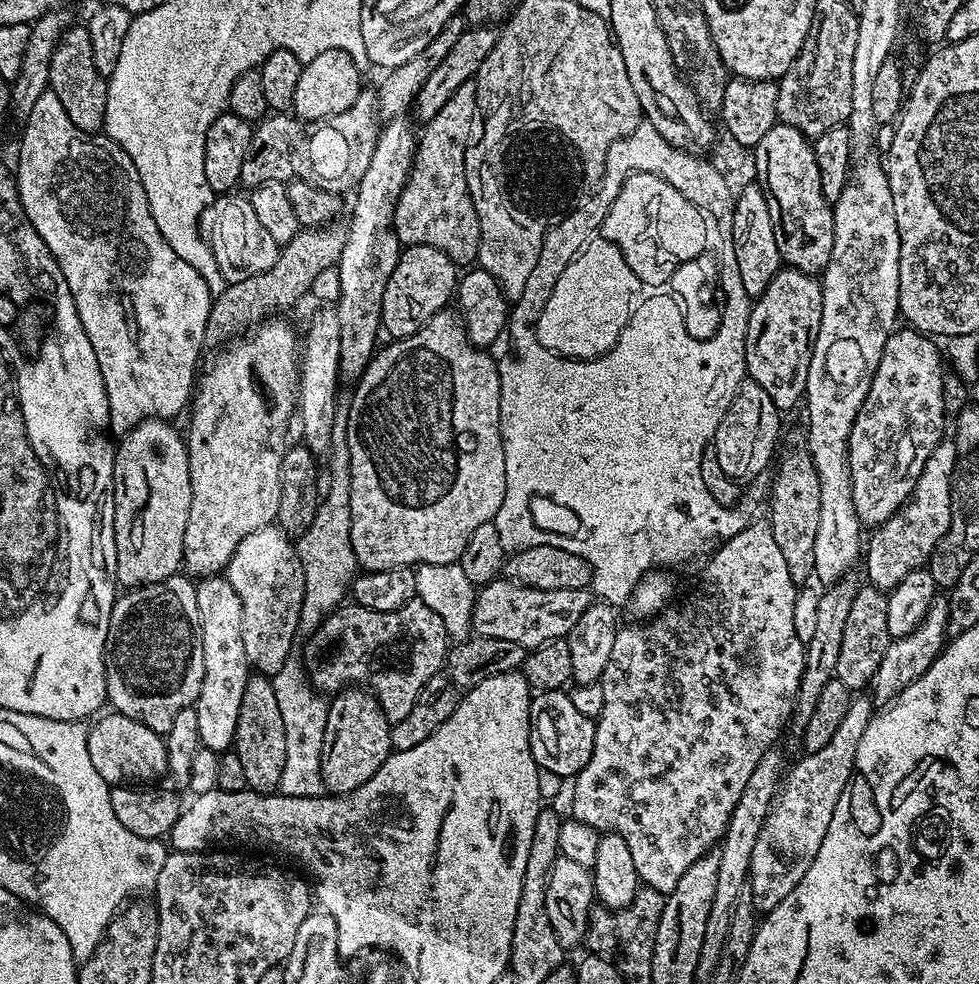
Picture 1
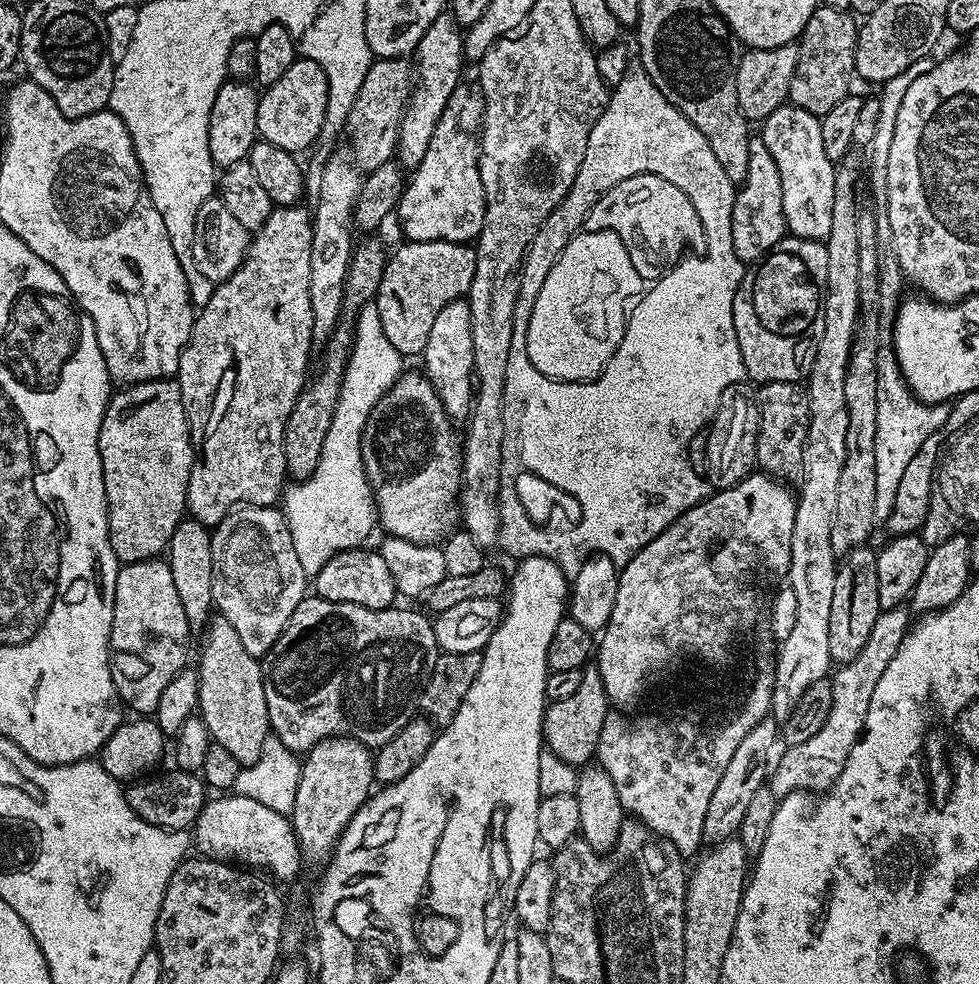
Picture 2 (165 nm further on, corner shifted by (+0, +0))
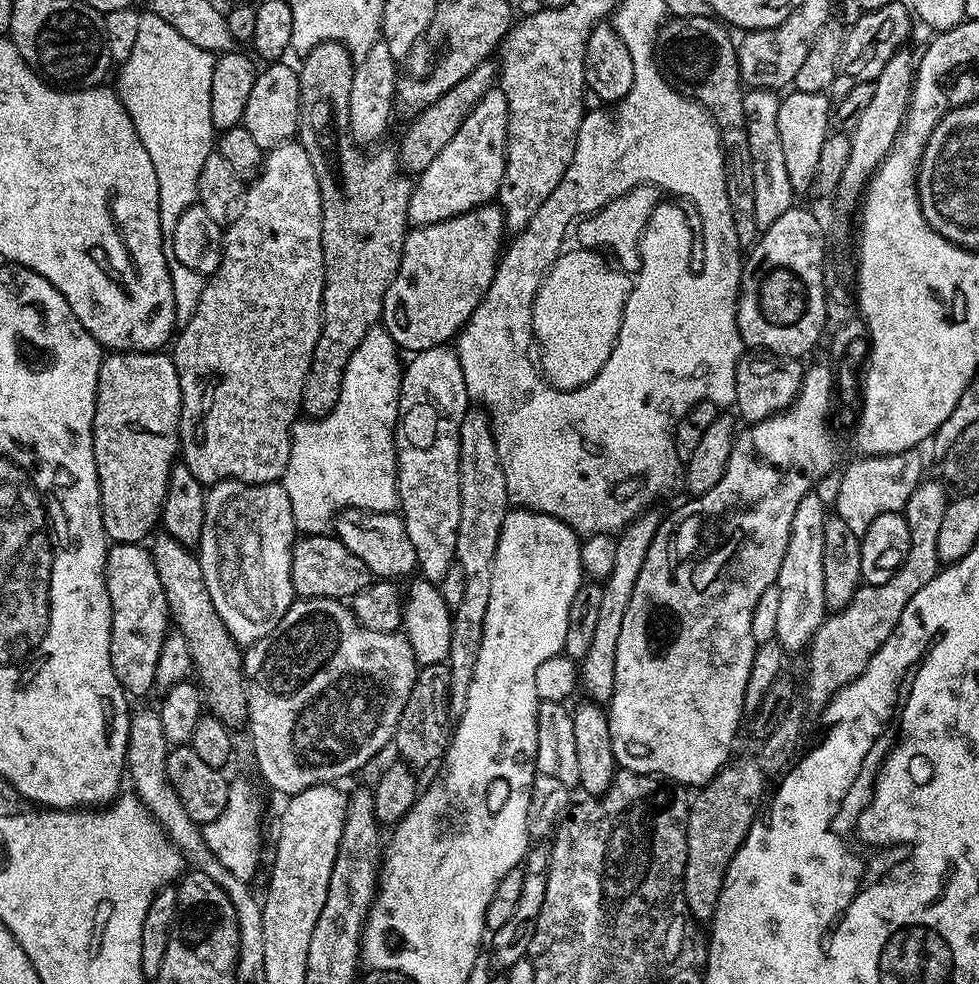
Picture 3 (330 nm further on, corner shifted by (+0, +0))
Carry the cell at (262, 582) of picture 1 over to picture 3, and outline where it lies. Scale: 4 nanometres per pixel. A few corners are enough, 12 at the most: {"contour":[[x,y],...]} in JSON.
{"contour":[[283,483],[207,489],[198,559],[226,630],[294,603]]}

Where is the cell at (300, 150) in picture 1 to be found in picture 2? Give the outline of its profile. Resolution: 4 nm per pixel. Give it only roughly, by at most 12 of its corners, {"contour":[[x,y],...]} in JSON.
{"contour":[[373,59],[346,121],[365,173],[395,157],[407,59]]}

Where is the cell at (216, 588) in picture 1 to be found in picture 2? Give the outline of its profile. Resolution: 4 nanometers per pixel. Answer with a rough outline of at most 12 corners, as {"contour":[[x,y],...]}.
{"contour":[[181,520],[166,563],[193,633],[214,615],[209,525]]}

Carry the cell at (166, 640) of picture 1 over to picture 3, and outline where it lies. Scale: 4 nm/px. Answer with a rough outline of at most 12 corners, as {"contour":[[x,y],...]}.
{"contour":[[113,543],[112,669],[153,691],[170,631],[151,551]]}

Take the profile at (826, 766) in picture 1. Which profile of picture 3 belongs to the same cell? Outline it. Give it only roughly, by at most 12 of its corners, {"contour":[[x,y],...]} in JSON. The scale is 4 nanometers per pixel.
{"contour":[[928,478],[902,511],[910,550],[894,578],[861,583],[806,652],[809,709],[827,709],[940,571],[950,496]]}

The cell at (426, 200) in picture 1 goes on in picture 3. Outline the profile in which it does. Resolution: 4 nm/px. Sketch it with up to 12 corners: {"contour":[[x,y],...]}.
{"contour":[[491,88],[415,177],[409,225],[499,197],[508,103]]}

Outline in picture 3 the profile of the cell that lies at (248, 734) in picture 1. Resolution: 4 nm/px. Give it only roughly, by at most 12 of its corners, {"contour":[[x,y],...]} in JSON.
{"contour":[[167,534],[150,551],[171,623],[190,642],[207,711],[248,718],[242,648],[197,553]]}

